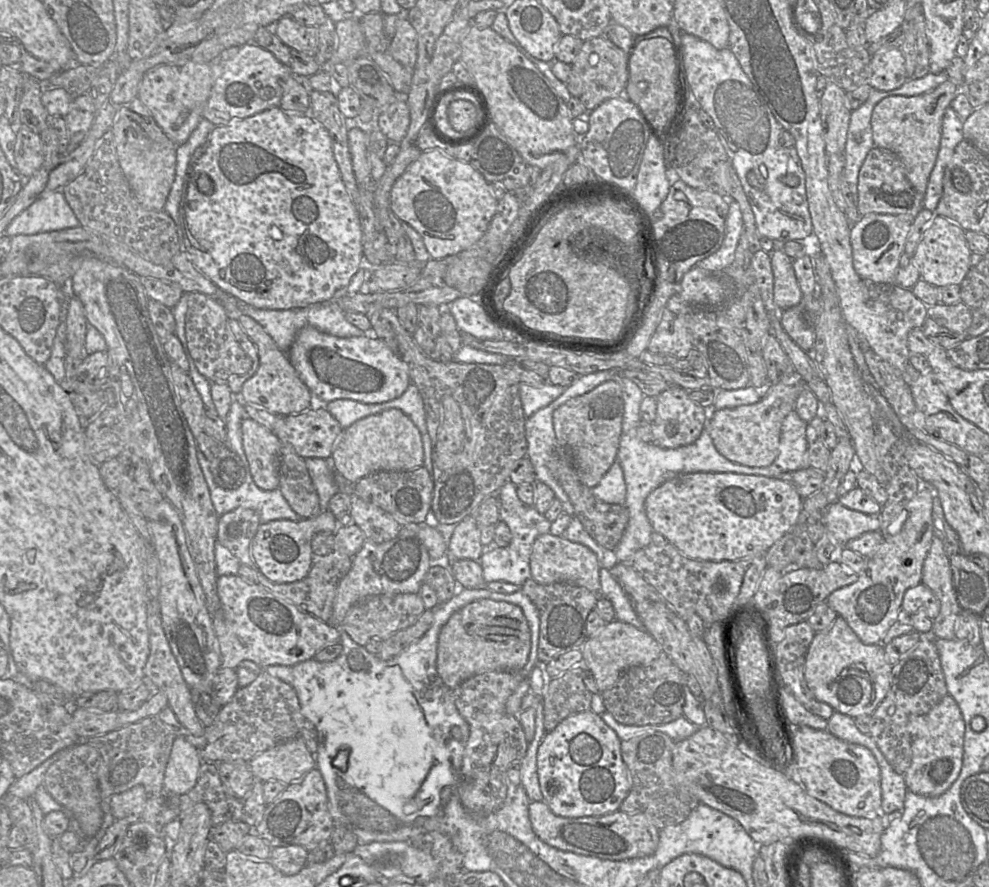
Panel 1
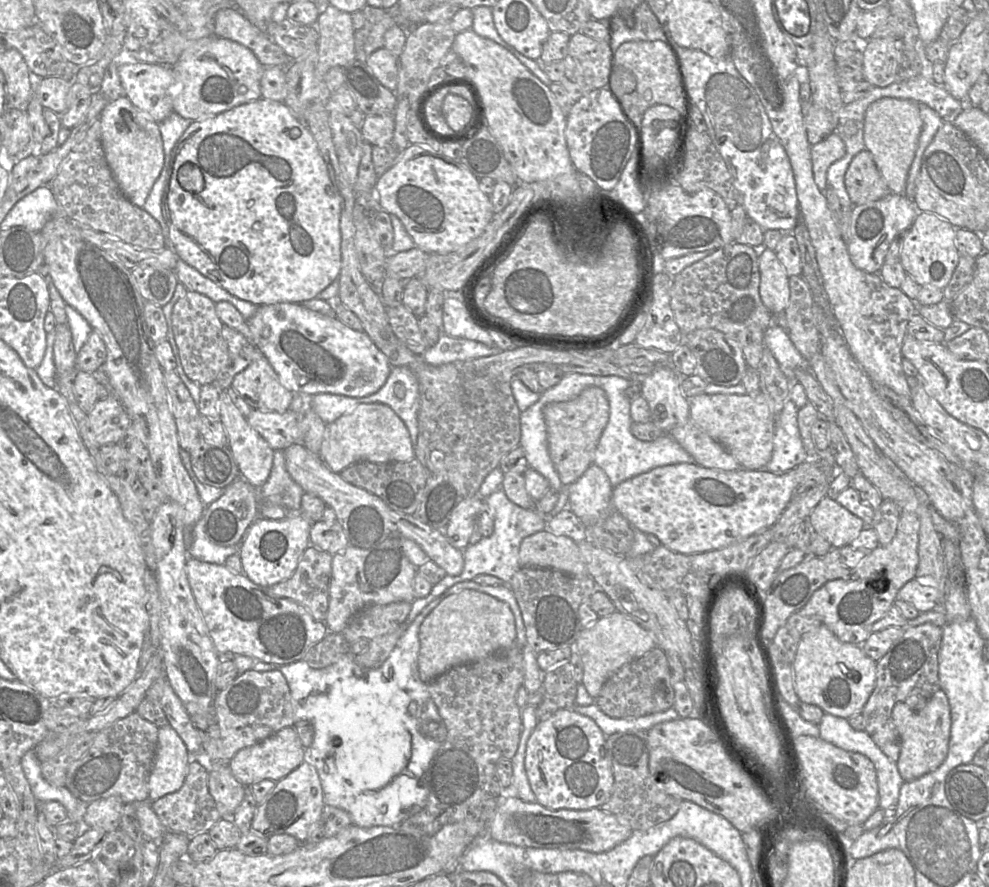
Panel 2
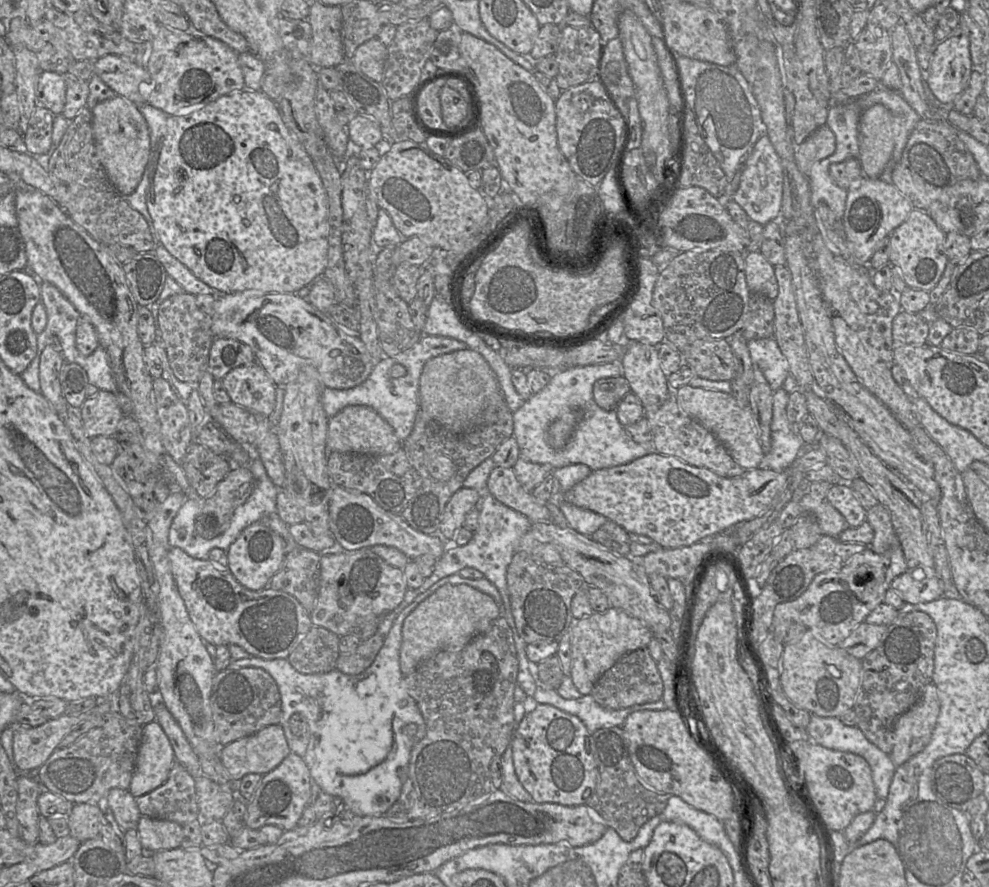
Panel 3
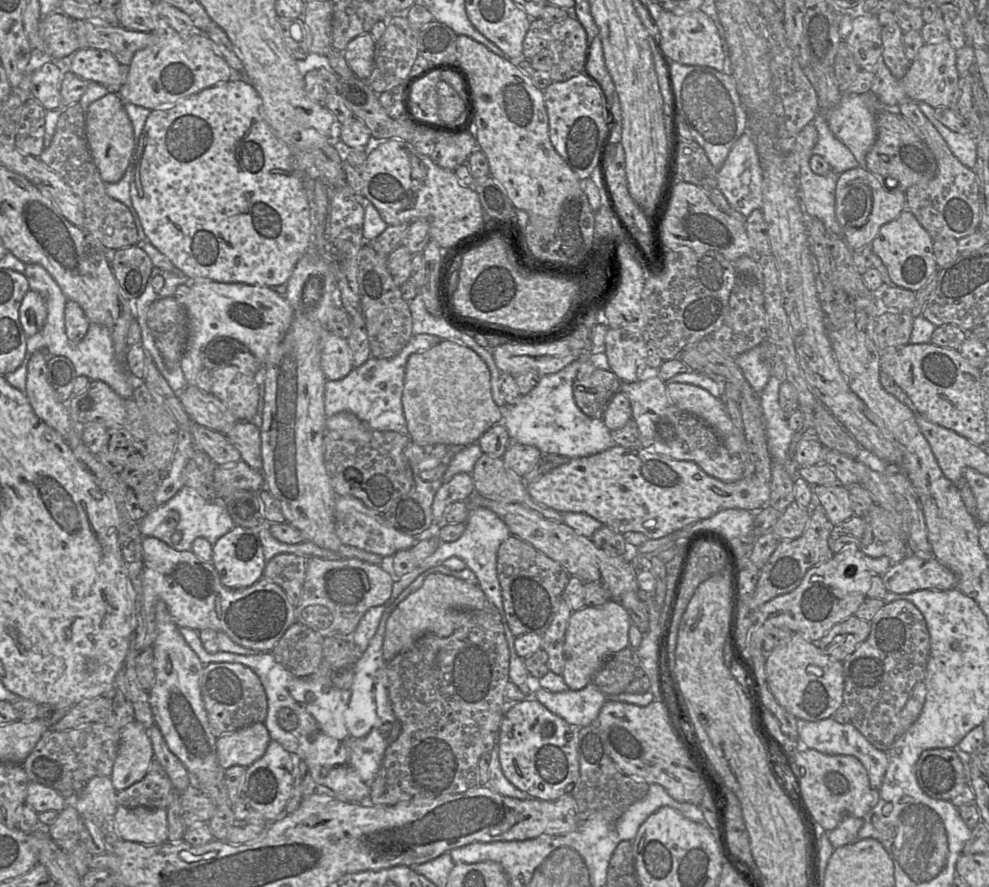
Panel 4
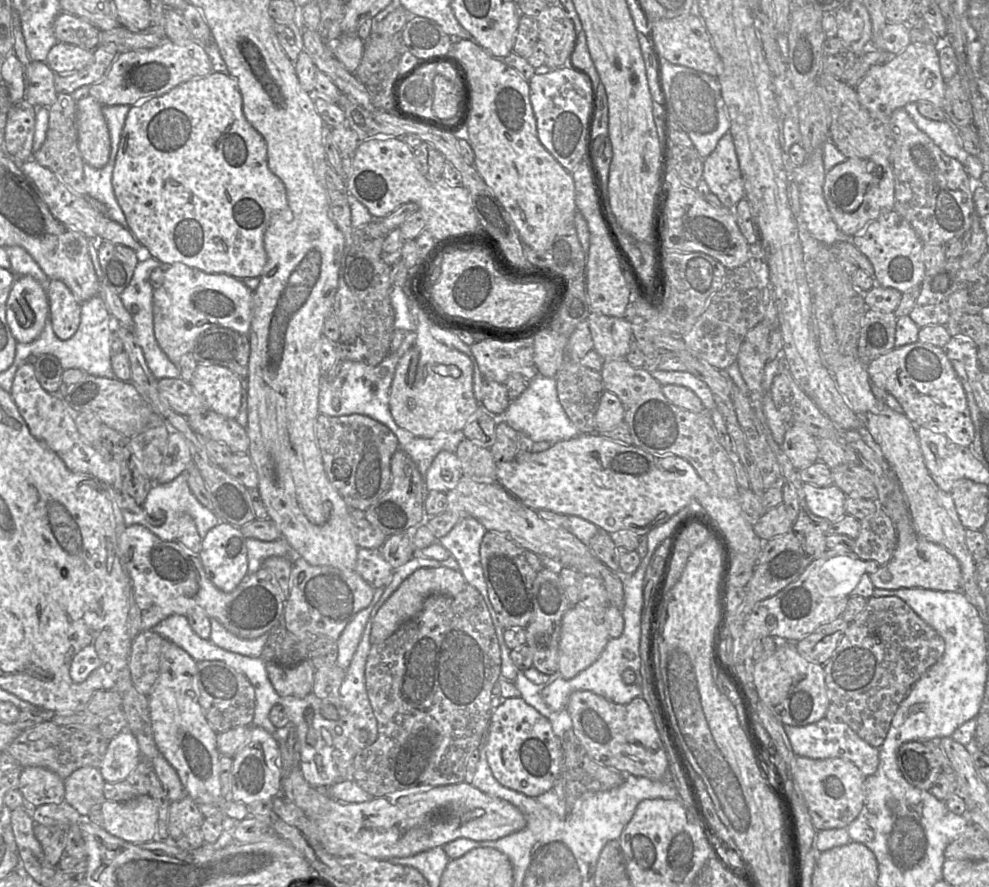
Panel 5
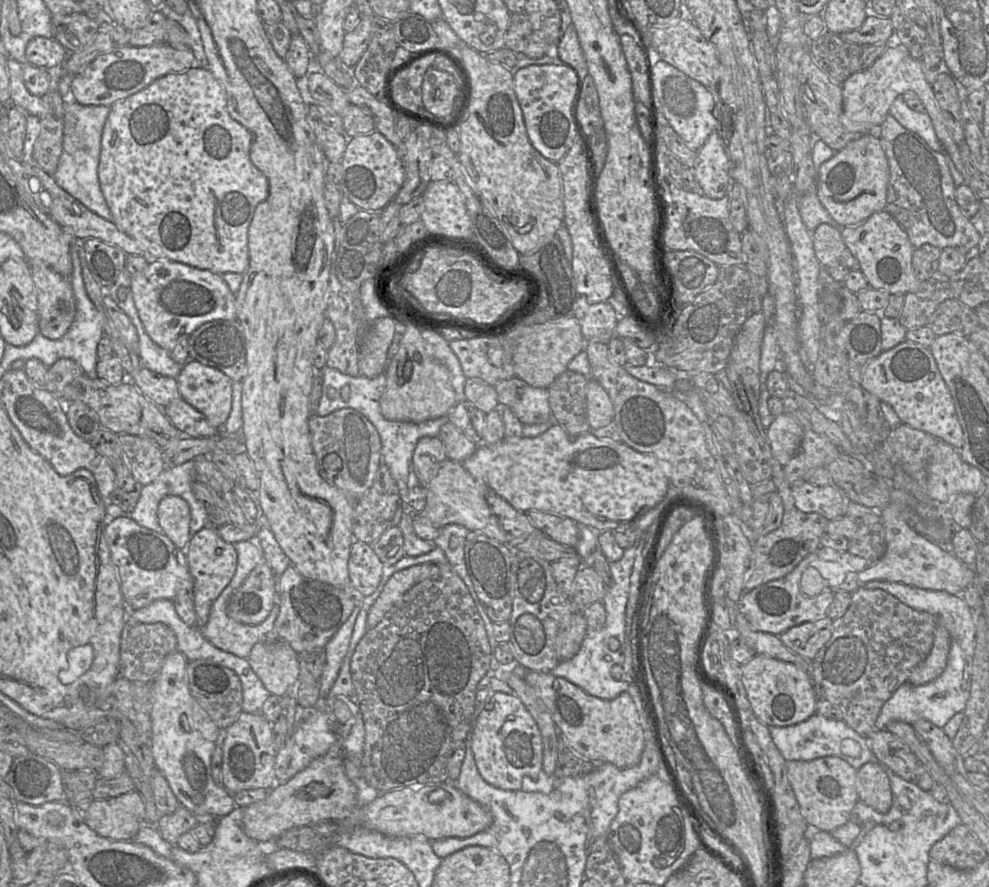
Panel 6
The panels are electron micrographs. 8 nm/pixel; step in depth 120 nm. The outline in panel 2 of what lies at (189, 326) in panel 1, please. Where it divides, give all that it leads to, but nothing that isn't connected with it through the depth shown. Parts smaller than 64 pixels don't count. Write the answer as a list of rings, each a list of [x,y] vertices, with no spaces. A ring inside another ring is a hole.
[[[187,291],[172,310],[172,331],[185,374],[199,385],[211,384],[229,365],[229,351],[222,335],[223,323],[219,319],[215,302],[207,296]]]

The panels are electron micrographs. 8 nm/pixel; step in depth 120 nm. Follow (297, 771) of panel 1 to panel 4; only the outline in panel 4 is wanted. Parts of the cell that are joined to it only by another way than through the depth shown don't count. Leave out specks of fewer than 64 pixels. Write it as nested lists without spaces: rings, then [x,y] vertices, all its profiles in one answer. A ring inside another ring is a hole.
[[[255,723],[217,738],[218,763],[223,770],[231,766],[248,767],[260,759],[271,741],[264,723]]]

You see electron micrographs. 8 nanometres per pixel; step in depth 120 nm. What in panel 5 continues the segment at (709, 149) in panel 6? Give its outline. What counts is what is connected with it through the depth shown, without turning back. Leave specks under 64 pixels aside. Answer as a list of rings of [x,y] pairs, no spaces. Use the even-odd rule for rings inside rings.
[[[730,133],[723,135],[714,151],[704,159],[703,179],[725,207],[733,210],[745,197],[744,181]]]

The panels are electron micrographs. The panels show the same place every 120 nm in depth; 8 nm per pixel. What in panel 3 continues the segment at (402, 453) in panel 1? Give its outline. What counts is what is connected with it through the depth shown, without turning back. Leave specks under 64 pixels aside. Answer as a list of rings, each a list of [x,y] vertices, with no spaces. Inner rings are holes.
[[[350,405],[328,420],[327,450],[371,455],[392,454],[402,447],[392,426],[375,410],[364,405]]]

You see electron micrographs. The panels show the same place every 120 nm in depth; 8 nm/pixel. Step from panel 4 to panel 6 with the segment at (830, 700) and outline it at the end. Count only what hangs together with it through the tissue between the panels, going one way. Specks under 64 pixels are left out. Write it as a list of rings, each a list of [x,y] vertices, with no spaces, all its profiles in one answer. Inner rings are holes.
[[[754,656],[741,666],[742,682],[753,714],[765,725],[790,726],[807,720],[816,713],[819,696],[811,674],[792,663],[768,656]]]

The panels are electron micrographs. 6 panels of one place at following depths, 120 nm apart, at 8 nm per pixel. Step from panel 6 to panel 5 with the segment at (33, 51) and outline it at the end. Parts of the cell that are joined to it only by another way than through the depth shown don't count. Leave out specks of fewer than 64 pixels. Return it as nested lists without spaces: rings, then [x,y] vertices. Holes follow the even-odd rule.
[[[58,41],[50,49],[46,63],[55,73],[60,74],[81,70],[92,64],[93,60],[93,51]]]

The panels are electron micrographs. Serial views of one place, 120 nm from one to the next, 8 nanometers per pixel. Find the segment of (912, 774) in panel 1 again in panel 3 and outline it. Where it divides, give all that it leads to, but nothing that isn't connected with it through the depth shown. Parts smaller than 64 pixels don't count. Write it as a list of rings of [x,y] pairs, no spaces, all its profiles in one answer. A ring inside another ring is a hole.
[[[928,684],[919,701],[893,724],[894,746],[889,754],[896,767],[920,753],[930,742],[940,713],[937,687]]]

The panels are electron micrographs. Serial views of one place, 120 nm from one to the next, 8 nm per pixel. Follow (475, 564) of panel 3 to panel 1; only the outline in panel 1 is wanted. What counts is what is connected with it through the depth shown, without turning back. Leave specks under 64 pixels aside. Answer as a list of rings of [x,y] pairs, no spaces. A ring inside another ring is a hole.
[[[506,482],[497,492],[499,499],[500,520],[510,529],[511,541],[506,547],[496,546],[494,543],[485,546],[479,564],[483,570],[486,583],[492,581],[508,582],[521,587],[531,578],[530,556],[534,541],[543,534],[549,534],[551,523],[534,507],[525,505],[517,496],[517,486],[512,482]]]

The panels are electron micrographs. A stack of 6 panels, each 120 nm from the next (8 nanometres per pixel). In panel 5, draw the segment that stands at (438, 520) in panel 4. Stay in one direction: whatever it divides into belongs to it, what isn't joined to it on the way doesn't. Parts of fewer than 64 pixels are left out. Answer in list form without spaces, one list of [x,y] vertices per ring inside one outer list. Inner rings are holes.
[[[440,451],[433,459],[425,474],[428,491],[447,493],[453,489],[461,477],[461,463],[455,453]]]

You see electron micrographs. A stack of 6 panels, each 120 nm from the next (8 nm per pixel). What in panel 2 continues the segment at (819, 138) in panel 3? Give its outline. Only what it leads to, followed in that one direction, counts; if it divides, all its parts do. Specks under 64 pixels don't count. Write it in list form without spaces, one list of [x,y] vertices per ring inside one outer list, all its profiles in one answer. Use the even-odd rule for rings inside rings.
[[[836,133],[811,146],[811,160],[815,183],[821,191],[832,189],[827,183],[827,170],[844,157],[845,144]]]

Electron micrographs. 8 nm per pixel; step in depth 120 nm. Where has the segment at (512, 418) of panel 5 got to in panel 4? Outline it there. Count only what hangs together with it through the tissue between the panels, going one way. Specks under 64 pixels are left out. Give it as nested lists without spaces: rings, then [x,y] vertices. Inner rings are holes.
[[[574,361],[557,373],[542,376],[538,385],[513,405],[501,408],[502,423],[512,442],[532,445],[543,454],[557,454],[581,458],[603,452],[616,445],[611,430],[602,418],[590,418],[577,406],[573,396],[573,382],[581,363]]]

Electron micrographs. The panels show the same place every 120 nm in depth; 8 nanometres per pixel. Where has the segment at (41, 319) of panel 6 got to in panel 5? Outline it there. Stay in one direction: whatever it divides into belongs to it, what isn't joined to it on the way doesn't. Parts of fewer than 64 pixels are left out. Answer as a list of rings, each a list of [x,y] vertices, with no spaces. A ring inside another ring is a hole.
[[[50,280],[46,289],[49,319],[55,335],[61,340],[71,338],[81,320],[81,304],[60,280]]]

